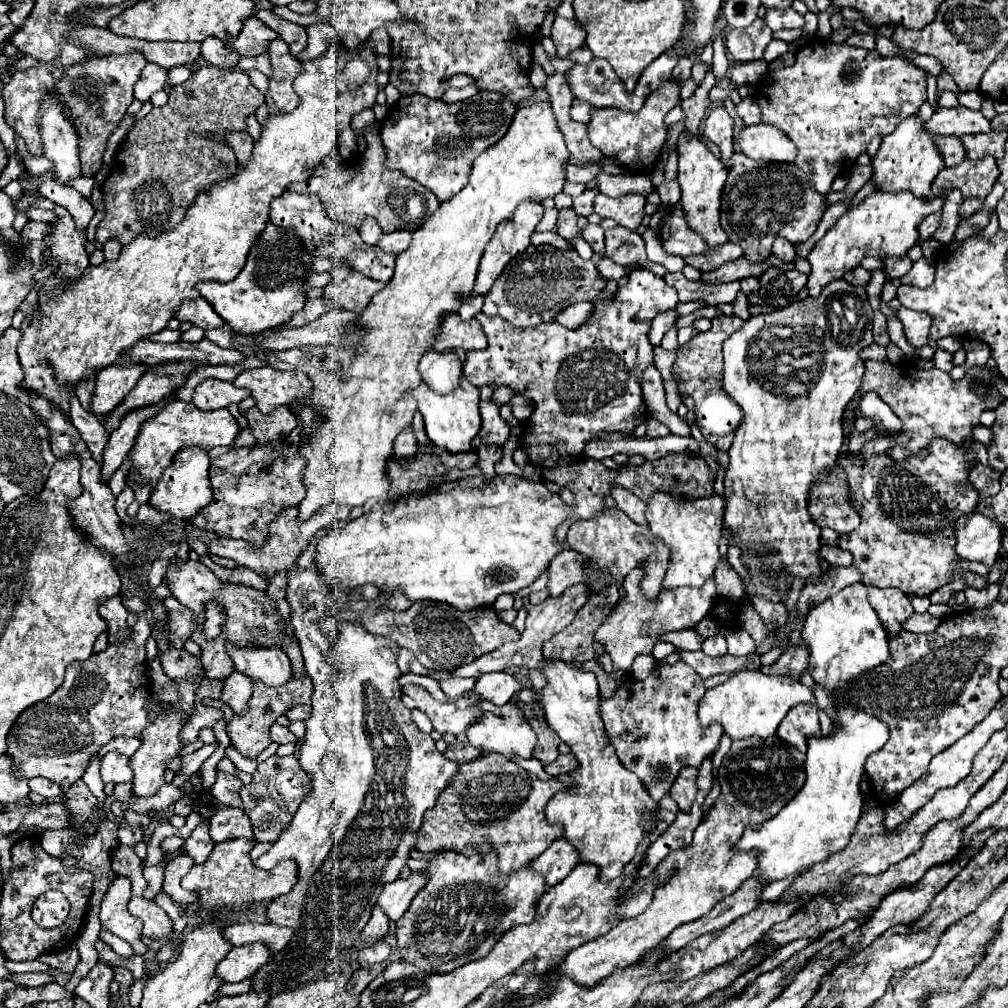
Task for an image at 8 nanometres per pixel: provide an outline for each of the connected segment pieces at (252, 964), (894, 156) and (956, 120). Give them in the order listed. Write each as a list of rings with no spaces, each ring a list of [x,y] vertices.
[[[243,944],[243,946],[233,946],[231,952],[219,962],[217,966],[217,976],[223,982],[241,982],[257,968],[261,968],[265,962],[273,958],[271,948],[265,948],[265,944]]]
[[[909,116],[895,128],[895,132],[883,136],[881,148],[871,162],[873,166],[871,180],[875,184],[875,190],[891,190],[891,192],[909,190],[917,198],[927,198],[931,194],[931,184],[935,176],[945,168],[945,164],[933,144],[933,136],[927,134],[921,126],[923,126],[921,118]]]
[[[957,106],[957,108],[939,108],[933,114],[933,118],[925,122],[925,128],[929,128],[929,132],[935,132],[935,136],[963,136],[989,132],[991,122],[981,112]]]

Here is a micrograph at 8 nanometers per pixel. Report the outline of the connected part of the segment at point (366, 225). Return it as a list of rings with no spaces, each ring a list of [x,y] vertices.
[[[365,218],[365,220],[361,222],[359,234],[361,234],[361,238],[365,240],[365,244],[375,246],[375,244],[379,242],[379,238],[381,238],[381,228],[379,228],[377,220],[373,220],[373,218]]]

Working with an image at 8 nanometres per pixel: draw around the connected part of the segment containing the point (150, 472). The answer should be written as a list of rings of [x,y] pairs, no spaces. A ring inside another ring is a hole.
[[[173,400],[171,404],[165,404],[165,408],[157,412],[157,416],[141,424],[141,432],[137,434],[137,440],[129,450],[129,458],[133,466],[129,468],[125,484],[135,492],[135,500],[139,504],[147,504],[149,492],[153,492],[153,488],[157,486],[157,480],[163,476],[163,470],[171,464],[177,450],[193,444],[207,450],[215,446],[229,446],[235,440],[237,432],[239,432],[239,424],[227,408],[201,412],[193,402]]]

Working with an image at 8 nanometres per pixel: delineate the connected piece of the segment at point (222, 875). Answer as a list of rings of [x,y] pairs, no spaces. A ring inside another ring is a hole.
[[[225,840],[221,844],[215,844],[213,852],[203,864],[195,864],[187,876],[183,878],[183,888],[197,890],[199,902],[205,910],[215,908],[229,908],[229,910],[247,910],[253,902],[263,900],[275,900],[281,894],[287,894],[293,884],[297,882],[297,864],[293,860],[281,860],[277,868],[273,870],[261,870],[253,866],[253,860],[249,856],[251,848],[255,846],[255,840]]]

